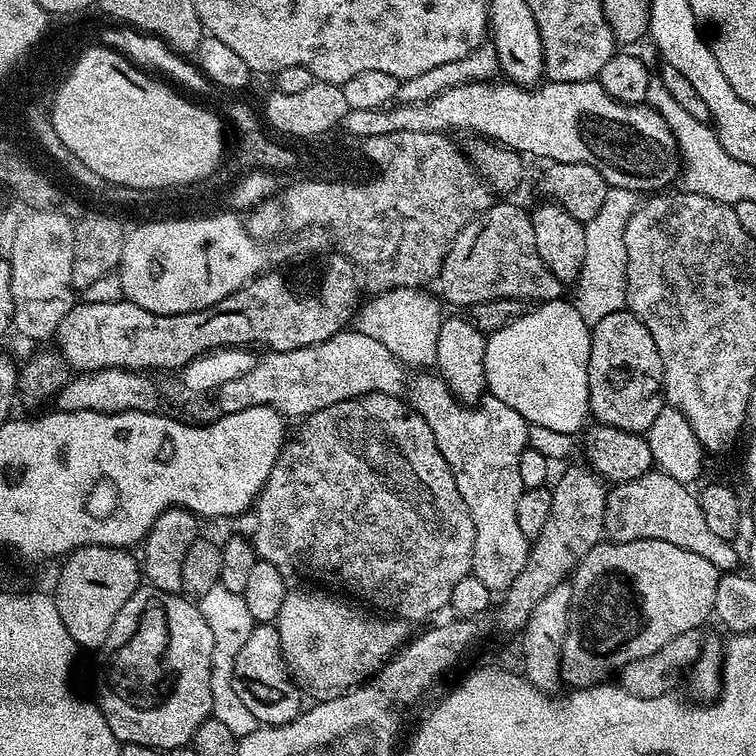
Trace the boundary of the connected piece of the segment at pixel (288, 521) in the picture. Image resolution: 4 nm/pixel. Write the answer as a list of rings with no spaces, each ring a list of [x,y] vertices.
[[[371,392],[365,396],[334,402],[334,406],[326,406],[303,417],[301,424],[304,425],[297,430],[296,437],[293,440],[291,437],[280,451],[280,456],[270,470],[270,478],[266,478],[264,488],[256,497],[254,543],[257,557],[270,562],[270,566],[278,566],[285,578],[301,576],[304,580],[321,580],[324,584],[333,584],[334,587],[341,588],[336,589],[341,593],[349,592],[344,594],[357,596],[352,598],[365,600],[360,602],[369,609],[379,610],[392,618],[415,622],[434,615],[439,608],[447,609],[452,602],[454,586],[458,586],[458,582],[462,582],[462,578],[470,575],[472,570],[474,522],[470,518],[466,502],[462,502],[462,494],[458,494],[454,474],[446,458],[442,458],[442,450],[438,450],[438,442],[434,442],[434,434],[430,434],[430,426],[426,426],[423,418],[413,412],[400,396],[388,396],[385,392]]]

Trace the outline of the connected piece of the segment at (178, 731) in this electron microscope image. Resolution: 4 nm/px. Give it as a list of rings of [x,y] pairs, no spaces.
[[[141,586],[118,610],[114,626],[106,642],[95,653],[95,703],[106,718],[114,738],[121,745],[137,744],[147,748],[183,749],[202,722],[212,716],[211,655],[214,636],[191,599],[175,592],[163,592],[151,586]]]

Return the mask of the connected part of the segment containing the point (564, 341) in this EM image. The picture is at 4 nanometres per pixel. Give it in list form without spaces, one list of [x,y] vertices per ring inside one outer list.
[[[561,298],[537,303],[533,312],[532,309],[525,310],[522,318],[514,318],[510,326],[502,326],[502,330],[487,337],[486,382],[490,395],[498,398],[498,402],[506,402],[510,410],[518,410],[518,414],[522,414],[529,426],[558,430],[562,434],[572,436],[576,431],[579,433],[590,420],[588,367],[592,330],[582,318],[582,314],[578,314],[575,303],[567,304],[566,301],[567,299]]]

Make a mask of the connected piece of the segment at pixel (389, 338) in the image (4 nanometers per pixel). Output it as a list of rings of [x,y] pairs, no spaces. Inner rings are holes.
[[[427,287],[396,288],[373,295],[368,298],[372,300],[365,299],[361,303],[354,317],[355,327],[386,346],[386,350],[390,350],[390,354],[409,369],[431,369],[438,358],[438,330],[442,315],[441,301],[428,291]]]

